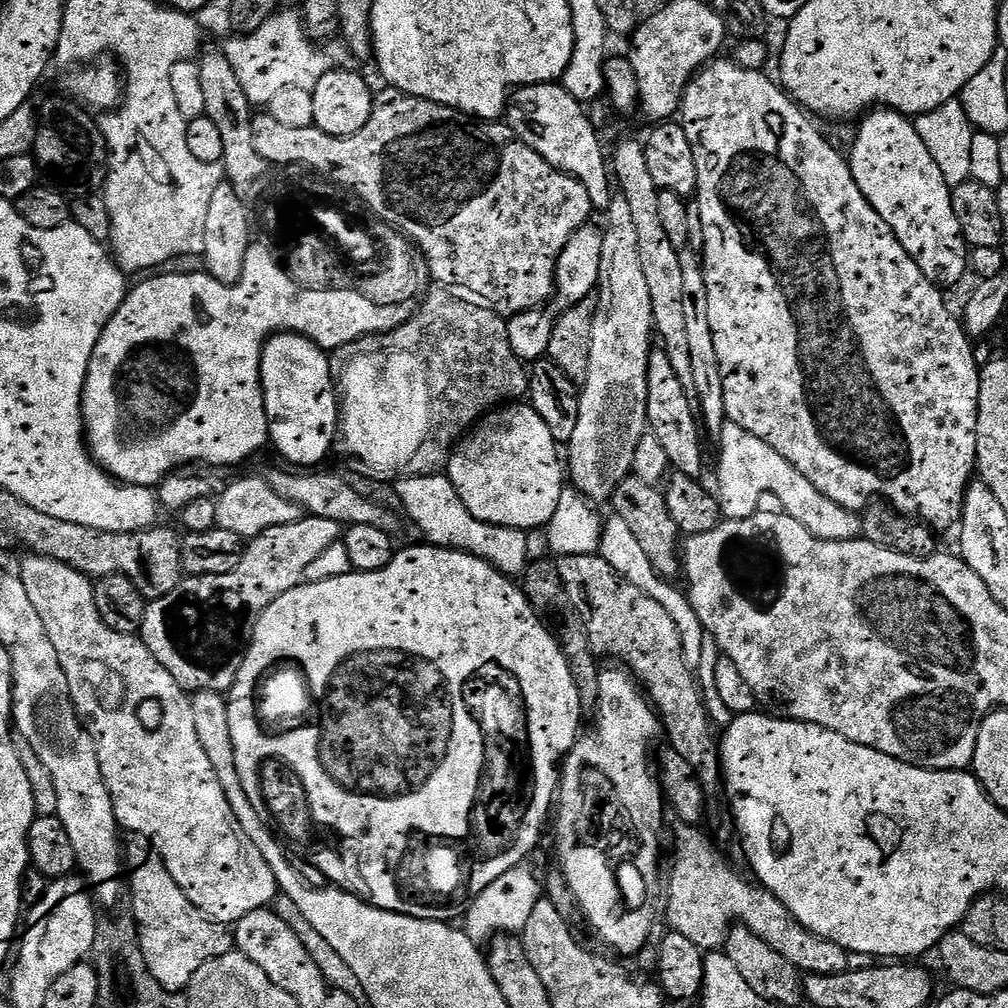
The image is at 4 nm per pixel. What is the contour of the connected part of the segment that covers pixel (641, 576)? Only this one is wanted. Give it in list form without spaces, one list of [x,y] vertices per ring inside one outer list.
[[[612,514],[609,515],[609,520],[607,517],[603,521],[603,525],[599,556],[606,562],[610,562],[610,566],[623,580],[638,586],[638,590],[650,594],[650,598],[654,598],[654,602],[658,602],[658,606],[662,606],[662,610],[666,610],[666,614],[670,614],[670,618],[674,618],[674,626],[678,626],[678,634],[682,638],[682,654],[686,658],[686,666],[695,670],[702,662],[702,638],[706,633],[698,614],[694,614],[692,603],[688,601],[687,595],[681,589],[679,592],[672,585],[675,583],[669,582],[654,570],[654,566],[650,564],[650,558],[646,558],[646,553],[642,550],[638,538],[634,538],[627,522],[622,522],[622,518]]]

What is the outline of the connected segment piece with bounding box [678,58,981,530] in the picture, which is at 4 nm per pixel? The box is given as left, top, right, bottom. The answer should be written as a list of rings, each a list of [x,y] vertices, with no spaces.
[[[717,58],[711,64],[704,65],[692,77],[692,81],[685,86],[678,120],[684,125],[686,138],[690,138],[690,146],[694,150],[694,166],[698,170],[694,198],[701,208],[702,238],[704,239],[702,263],[706,278],[706,294],[708,294],[710,305],[710,330],[714,334],[714,351],[718,354],[718,362],[722,370],[722,395],[726,398],[727,423],[742,426],[742,430],[754,434],[754,438],[762,438],[762,442],[766,442],[771,448],[778,450],[778,454],[782,454],[782,458],[786,458],[786,462],[790,462],[790,466],[794,466],[794,470],[798,470],[798,474],[810,478],[810,482],[819,492],[826,494],[826,498],[830,498],[832,502],[838,502],[838,506],[842,506],[846,510],[857,514],[863,513],[864,509],[869,507],[870,502],[875,501],[872,500],[875,496],[881,496],[884,499],[881,501],[887,502],[897,512],[901,512],[904,516],[923,520],[933,530],[955,529],[959,525],[960,515],[964,509],[964,496],[968,492],[968,485],[972,483],[974,473],[977,471],[976,447],[978,446],[978,394],[980,393],[981,365],[976,364],[976,352],[972,349],[973,341],[965,332],[961,317],[957,313],[955,316],[948,309],[948,304],[944,301],[945,293],[937,284],[930,282],[930,278],[926,278],[926,274],[922,274],[922,270],[918,270],[918,262],[914,262],[914,258],[910,258],[910,254],[906,254],[906,250],[902,246],[902,242],[898,242],[894,230],[890,230],[890,226],[886,226],[886,222],[880,217],[878,210],[874,210],[874,206],[870,206],[870,202],[864,197],[862,190],[858,190],[858,182],[854,182],[852,166],[846,159],[845,153],[843,156],[812,125],[813,117],[801,108],[773,77],[772,81],[767,76],[767,71],[755,72],[749,68],[738,66],[735,59],[724,59]]]

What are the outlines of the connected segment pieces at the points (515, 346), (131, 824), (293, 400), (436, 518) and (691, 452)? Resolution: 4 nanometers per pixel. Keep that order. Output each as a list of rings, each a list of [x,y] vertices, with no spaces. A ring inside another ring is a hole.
[[[594,222],[581,225],[572,233],[556,260],[555,284],[552,299],[537,309],[520,312],[507,319],[510,348],[526,364],[535,363],[547,355],[556,317],[580,303],[587,301],[589,294],[597,289],[600,281],[603,229]]]
[[[47,556],[25,557],[18,567],[20,581],[26,586],[26,594],[30,594],[30,602],[34,602],[34,610],[38,610],[38,618],[42,618],[42,626],[46,626],[50,642],[54,642],[54,650],[58,650],[58,662],[62,662],[76,714],[96,743],[117,825],[144,836],[152,851],[162,858],[166,870],[170,870],[170,878],[182,886],[186,898],[211,920],[232,926],[246,914],[269,907],[278,895],[274,870],[266,866],[266,858],[262,858],[258,846],[246,838],[246,830],[238,826],[238,818],[234,818],[234,810],[226,802],[222,782],[218,782],[218,774],[214,774],[214,766],[210,766],[210,758],[206,758],[206,750],[198,742],[189,693],[170,678],[170,670],[150,654],[139,635],[114,630],[101,618],[89,577]],[[151,700],[160,703],[160,721],[147,728],[140,717],[140,707]]]
[[[280,330],[275,334],[268,337],[264,341],[264,349],[260,355],[260,389],[264,391],[264,413],[267,414],[268,421],[268,435],[270,437],[271,447],[276,447],[283,459],[290,461],[292,464],[296,464],[301,470],[312,470],[320,464],[328,456],[328,451],[332,448],[332,443],[337,443],[338,440],[338,421],[340,419],[340,410],[338,407],[338,388],[334,383],[334,373],[332,370],[332,362],[329,353],[325,351],[319,343],[316,344],[312,340],[307,340],[304,336],[299,336],[299,331],[296,330]]]
[[[432,473],[401,477],[396,484],[397,496],[411,520],[424,534],[423,539],[427,543],[440,548],[452,548],[460,552],[472,553],[499,568],[504,575],[513,578],[523,575],[530,563],[526,554],[528,535],[525,529],[502,527],[474,518],[458,497],[458,492],[447,475]]]
[[[663,350],[653,351],[648,357],[648,427],[650,435],[658,438],[658,443],[666,449],[669,465],[679,475],[703,477],[702,424],[694,401],[686,398],[686,390],[682,390],[682,382],[678,382],[678,374],[674,374],[674,366],[670,366],[670,358]]]

